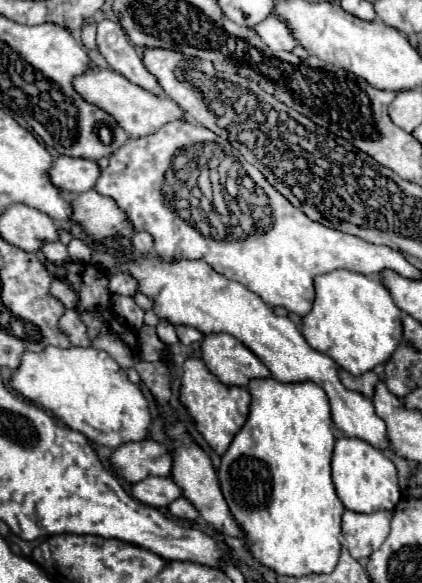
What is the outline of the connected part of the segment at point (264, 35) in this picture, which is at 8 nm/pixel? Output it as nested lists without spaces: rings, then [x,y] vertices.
[[[268,16],[268,20],[258,24],[254,30],[272,50],[294,50],[298,46],[290,26],[280,16]]]

